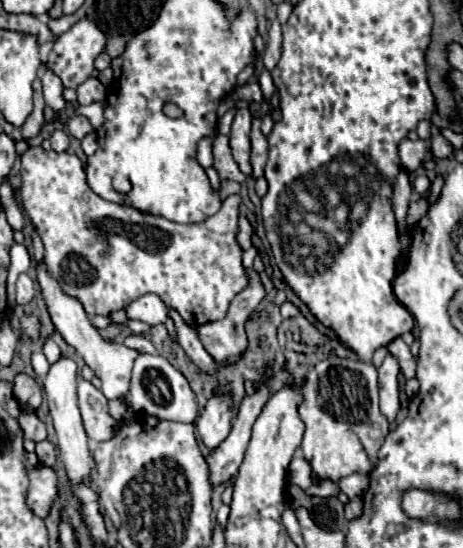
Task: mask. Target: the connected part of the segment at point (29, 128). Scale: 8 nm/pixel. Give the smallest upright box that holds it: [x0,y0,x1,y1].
[21,80,45,140]

